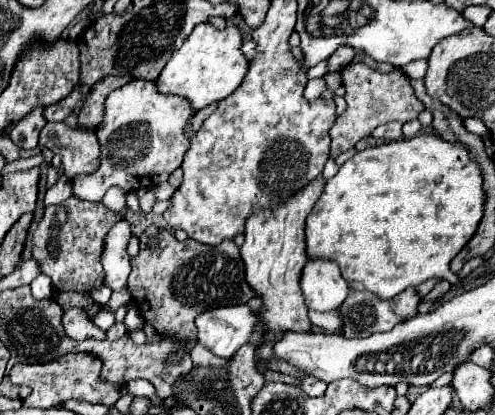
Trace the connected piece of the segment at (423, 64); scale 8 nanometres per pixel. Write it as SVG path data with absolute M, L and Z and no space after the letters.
M416 60L402 68L404 73L412 79L423 79L428 68L427 60Z

